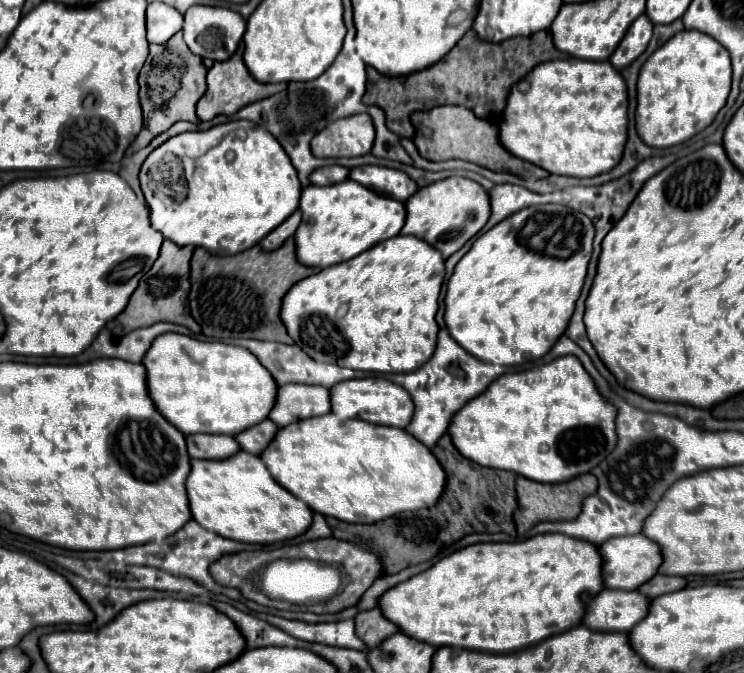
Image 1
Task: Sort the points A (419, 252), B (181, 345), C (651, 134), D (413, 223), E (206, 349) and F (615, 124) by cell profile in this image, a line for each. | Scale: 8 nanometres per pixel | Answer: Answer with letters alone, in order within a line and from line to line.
A
B E
C
D
F

